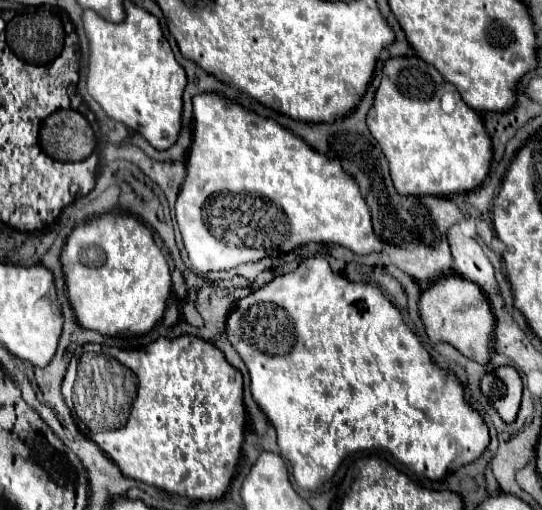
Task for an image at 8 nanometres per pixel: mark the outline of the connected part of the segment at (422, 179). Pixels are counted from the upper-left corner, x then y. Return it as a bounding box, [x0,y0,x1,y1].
[368,56,492,196]

